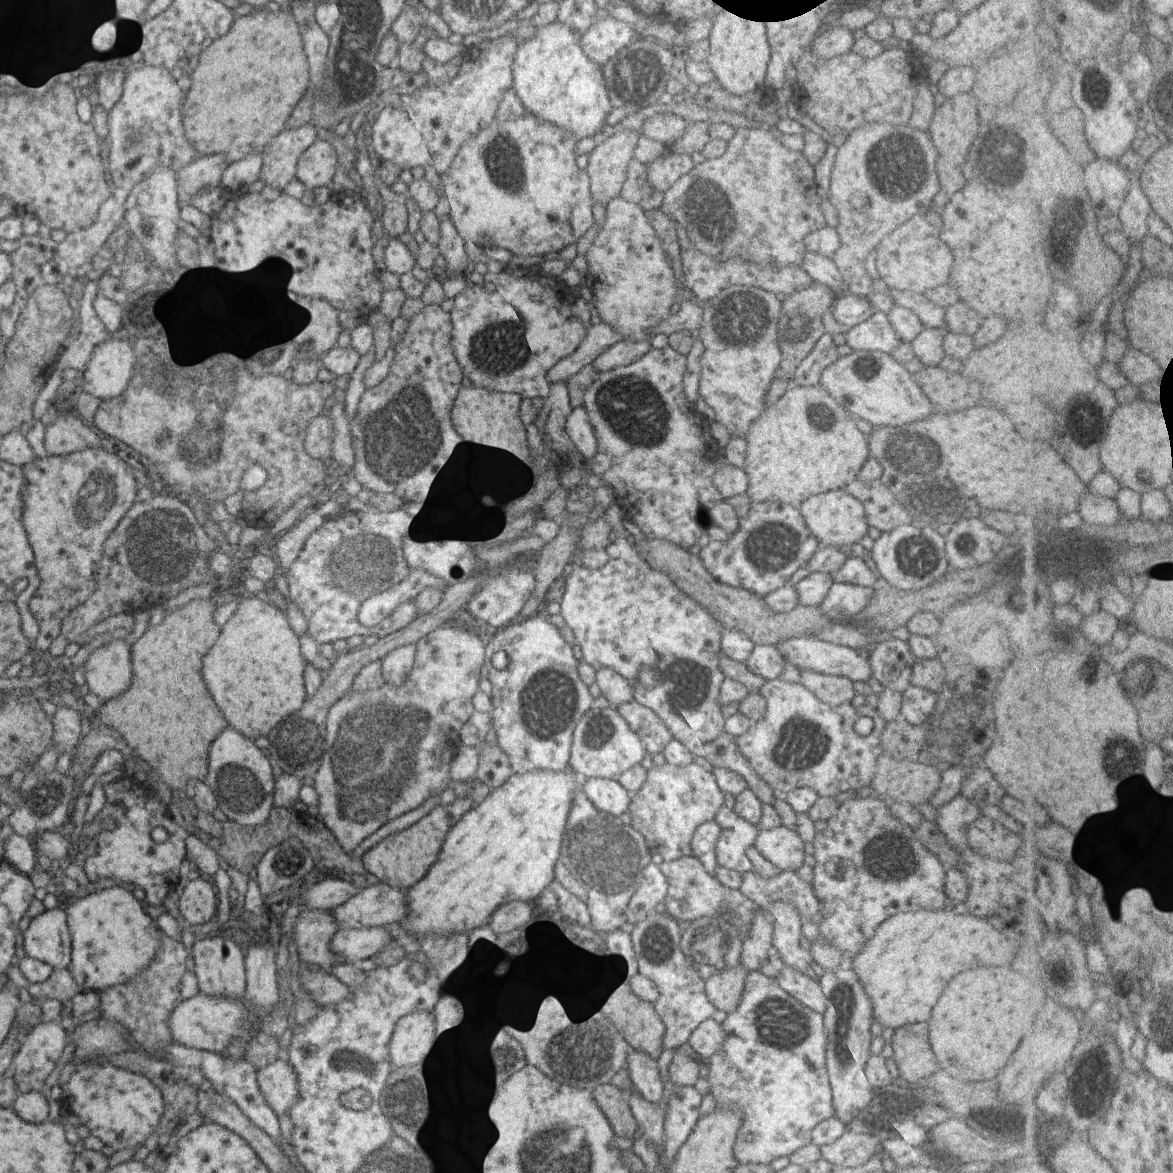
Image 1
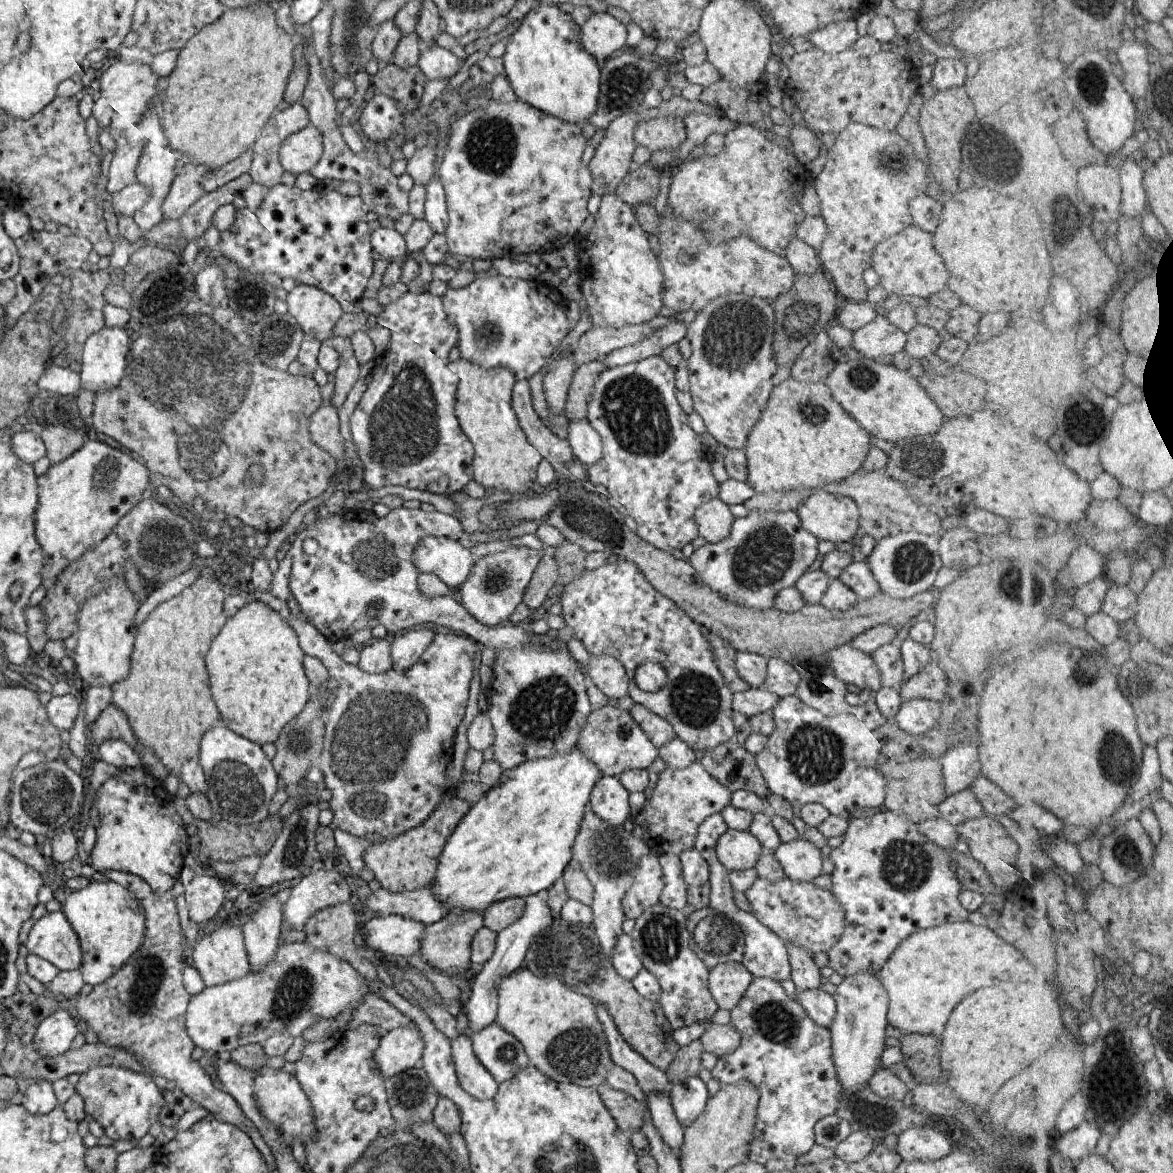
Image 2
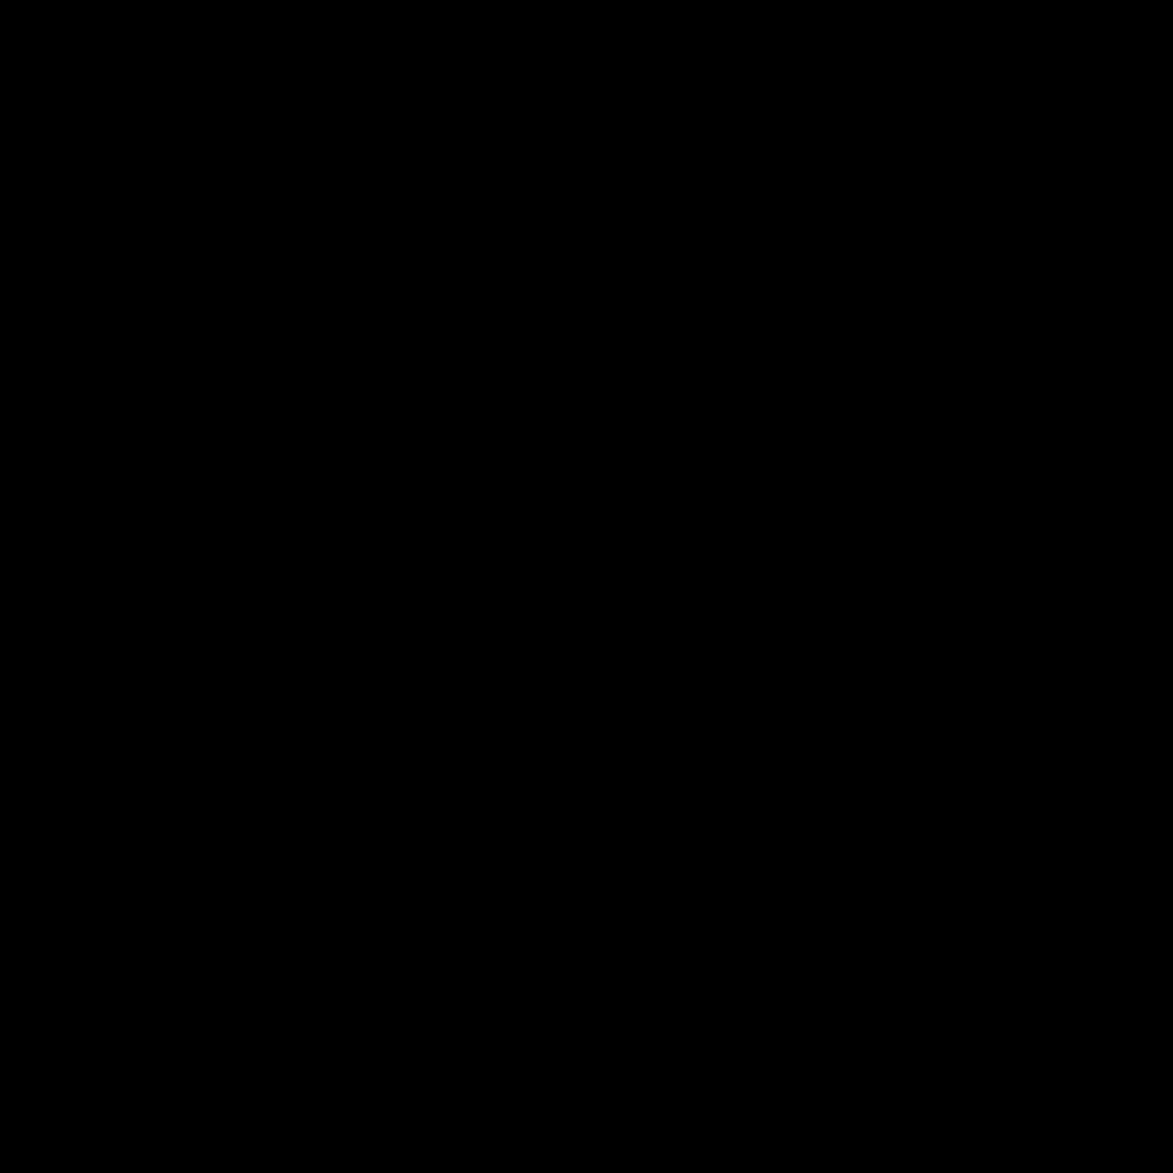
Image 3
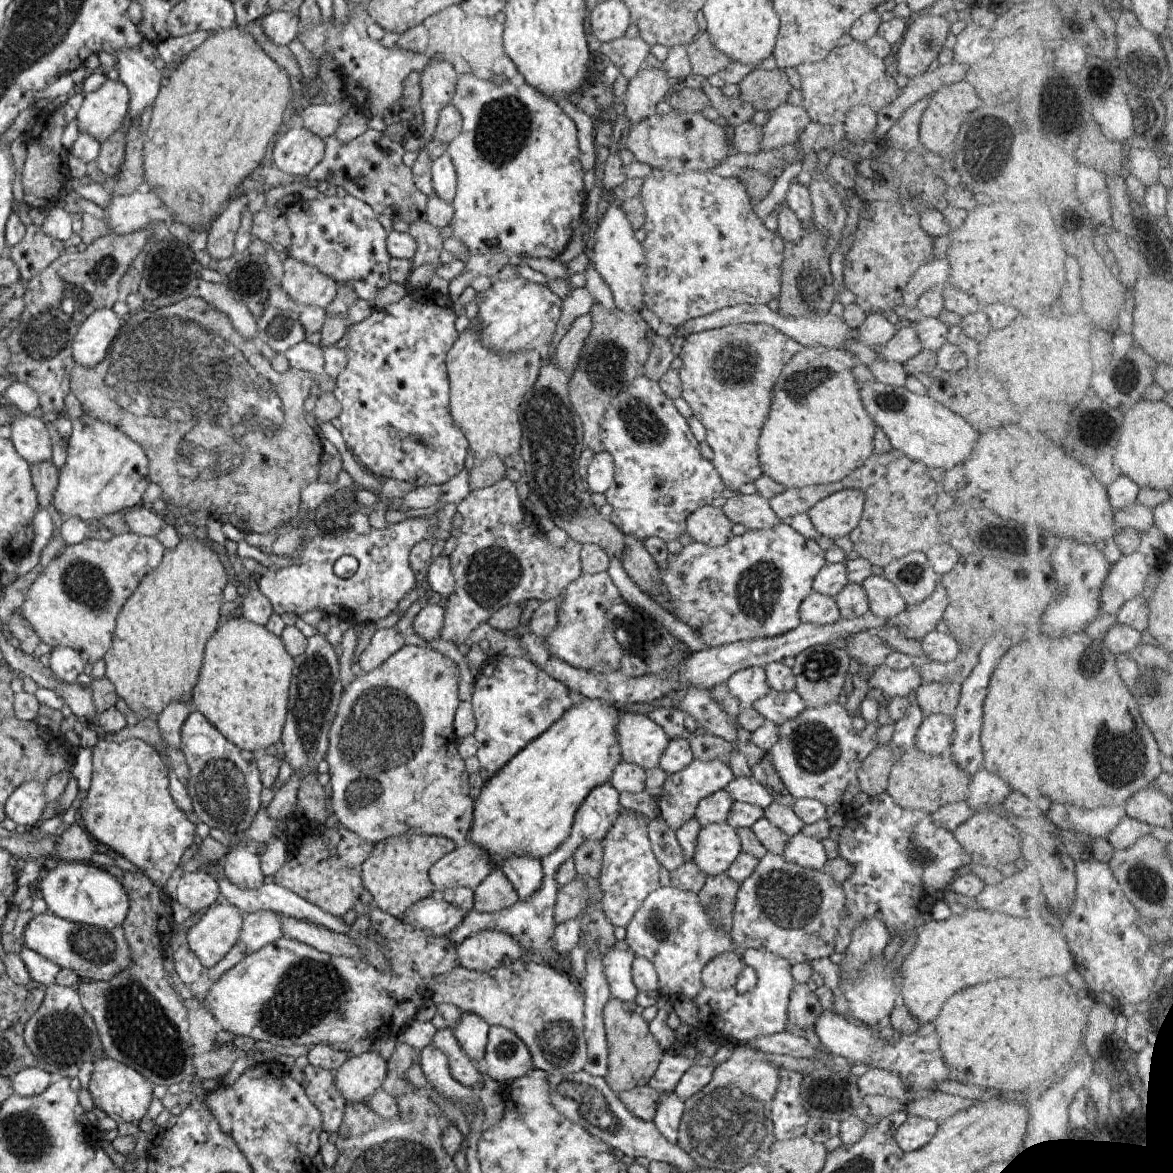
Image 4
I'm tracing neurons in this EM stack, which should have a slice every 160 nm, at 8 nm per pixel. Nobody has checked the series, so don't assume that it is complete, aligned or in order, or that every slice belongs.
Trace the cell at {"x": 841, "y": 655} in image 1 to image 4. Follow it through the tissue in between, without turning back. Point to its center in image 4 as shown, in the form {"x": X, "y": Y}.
{"x": 893, "y": 683}

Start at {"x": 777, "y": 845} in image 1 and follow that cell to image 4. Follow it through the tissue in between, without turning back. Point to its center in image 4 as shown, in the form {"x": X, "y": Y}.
{"x": 802, "y": 850}

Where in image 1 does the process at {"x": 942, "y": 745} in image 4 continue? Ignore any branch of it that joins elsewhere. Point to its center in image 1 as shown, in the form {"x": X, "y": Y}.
{"x": 917, "y": 705}

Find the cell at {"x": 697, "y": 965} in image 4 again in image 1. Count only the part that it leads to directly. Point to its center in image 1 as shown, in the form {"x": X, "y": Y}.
{"x": 683, "y": 1006}

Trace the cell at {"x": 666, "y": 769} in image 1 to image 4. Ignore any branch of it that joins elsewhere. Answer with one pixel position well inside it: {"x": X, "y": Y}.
{"x": 684, "y": 790}

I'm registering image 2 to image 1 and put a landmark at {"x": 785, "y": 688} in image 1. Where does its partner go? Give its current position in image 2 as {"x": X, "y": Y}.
{"x": 796, "y": 702}

